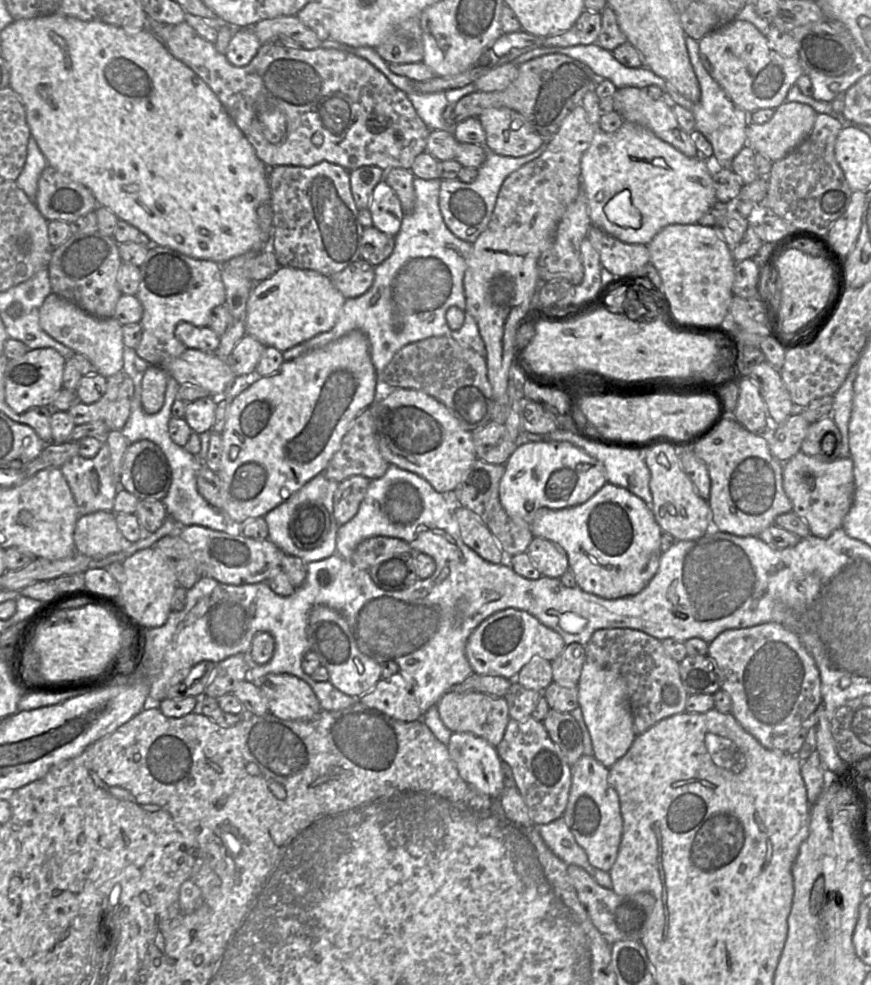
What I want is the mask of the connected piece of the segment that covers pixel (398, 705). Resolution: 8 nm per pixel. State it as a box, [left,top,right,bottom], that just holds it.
[357,672,423,722]

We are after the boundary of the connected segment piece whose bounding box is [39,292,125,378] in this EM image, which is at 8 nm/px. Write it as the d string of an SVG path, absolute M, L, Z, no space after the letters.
M50 293L39 310L39 325L53 339L86 356L96 367L98 374L108 378L123 369L122 325L114 317L94 316L77 304L55 293Z

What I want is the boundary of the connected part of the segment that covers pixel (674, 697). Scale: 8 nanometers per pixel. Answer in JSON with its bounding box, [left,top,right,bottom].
[585,628,689,735]

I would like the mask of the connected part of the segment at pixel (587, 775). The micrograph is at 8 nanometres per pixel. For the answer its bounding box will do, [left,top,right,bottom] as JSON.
[564,755,623,872]

